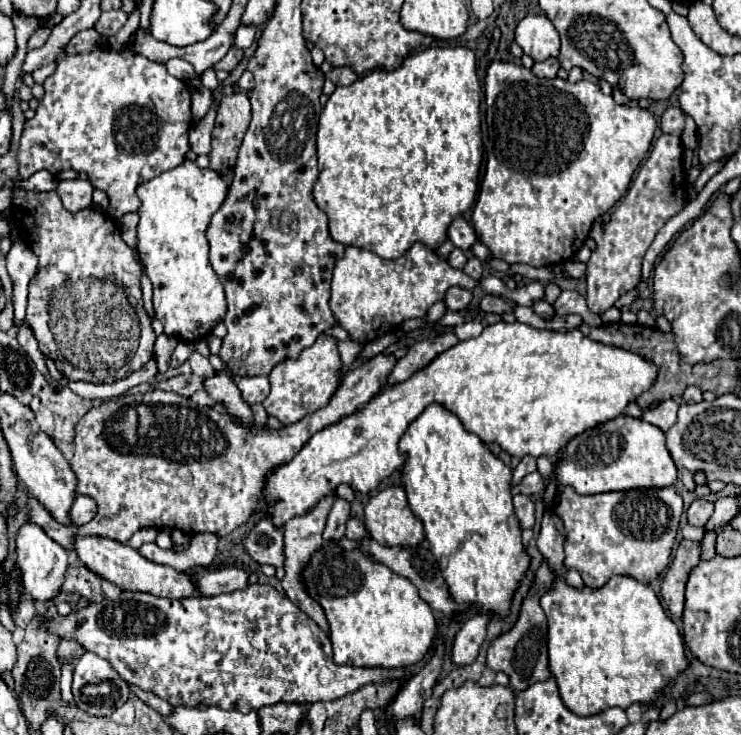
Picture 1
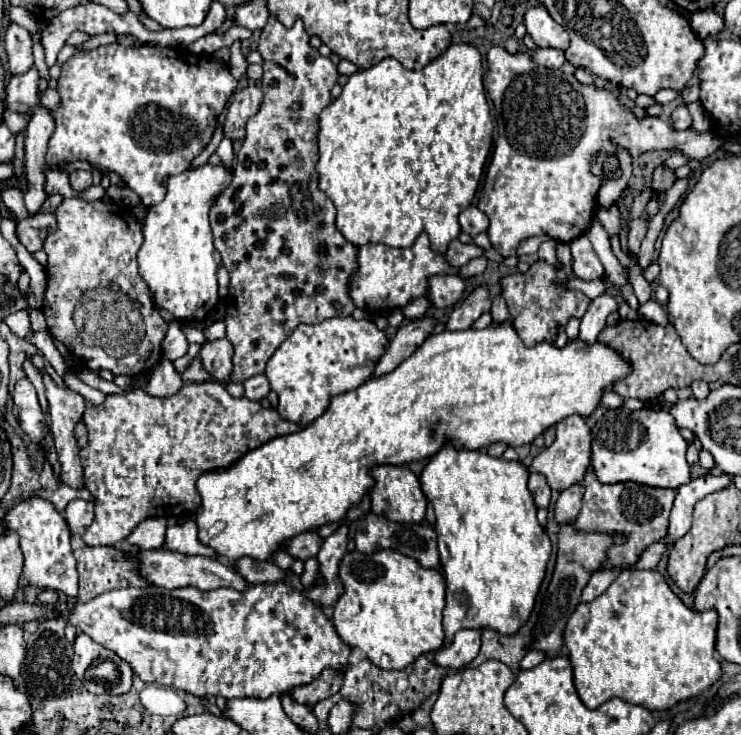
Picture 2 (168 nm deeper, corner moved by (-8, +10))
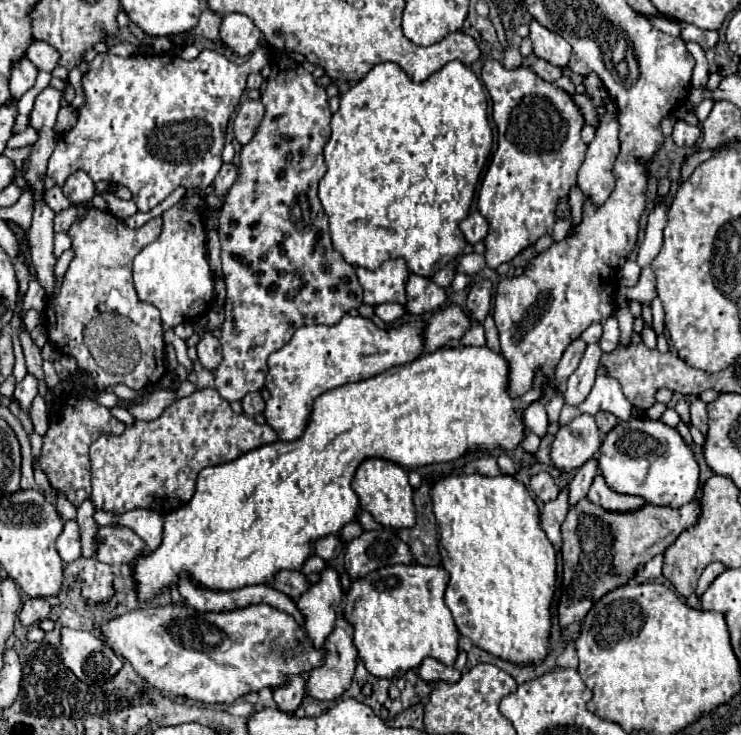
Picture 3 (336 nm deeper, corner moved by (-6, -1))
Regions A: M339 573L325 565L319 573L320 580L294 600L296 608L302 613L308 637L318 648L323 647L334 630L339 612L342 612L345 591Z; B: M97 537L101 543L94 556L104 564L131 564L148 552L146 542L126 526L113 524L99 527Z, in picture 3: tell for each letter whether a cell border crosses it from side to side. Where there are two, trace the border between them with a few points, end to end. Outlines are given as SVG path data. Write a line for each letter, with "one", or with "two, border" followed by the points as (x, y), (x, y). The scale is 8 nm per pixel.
A: one
B: one

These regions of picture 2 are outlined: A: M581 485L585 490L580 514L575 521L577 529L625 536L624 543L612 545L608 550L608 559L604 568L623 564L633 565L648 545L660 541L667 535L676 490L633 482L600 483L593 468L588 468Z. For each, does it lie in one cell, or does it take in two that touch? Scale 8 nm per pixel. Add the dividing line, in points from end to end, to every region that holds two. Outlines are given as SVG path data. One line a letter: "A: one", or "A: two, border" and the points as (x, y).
A: one

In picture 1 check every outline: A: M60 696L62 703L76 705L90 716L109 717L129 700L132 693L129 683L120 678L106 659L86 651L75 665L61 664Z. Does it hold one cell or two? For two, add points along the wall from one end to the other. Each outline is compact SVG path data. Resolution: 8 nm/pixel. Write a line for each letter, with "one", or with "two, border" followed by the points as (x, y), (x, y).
A: two, border (73, 665), (71, 693), (75, 704)

